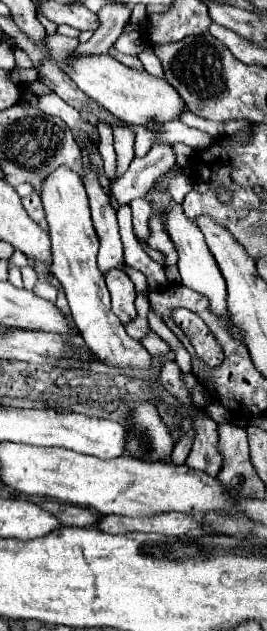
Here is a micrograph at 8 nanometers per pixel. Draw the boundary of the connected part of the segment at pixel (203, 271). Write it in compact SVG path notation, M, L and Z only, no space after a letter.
M168 176L158 178L156 184L158 184L160 188L156 188L156 186L150 188L144 198L146 198L146 200L156 208L156 212L160 212L162 218L164 218L164 228L166 228L166 232L168 232L168 236L170 236L170 240L174 242L174 248L176 248L176 252L178 252L178 268L180 268L182 284L188 286L188 288L192 288L192 290L196 290L196 292L200 292L200 294L204 294L204 296L210 300L210 310L216 312L218 316L228 318L230 312L226 310L226 282L224 282L224 278L222 278L222 274L220 274L220 270L218 270L218 264L216 264L214 256L210 254L210 250L208 250L208 246L206 246L206 240L202 238L202 232L198 230L198 226L194 226L194 222L186 218L182 206L176 204L168 192L162 192L162 190L166 188L166 182L168 182Z

